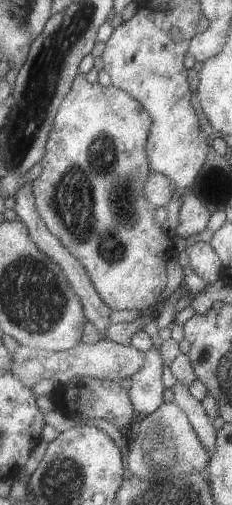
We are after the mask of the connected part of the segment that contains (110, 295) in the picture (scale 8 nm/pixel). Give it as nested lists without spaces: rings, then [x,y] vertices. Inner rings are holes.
[[[78,73],[74,76],[68,93],[60,102],[55,113],[51,130],[47,135],[44,155],[41,159],[42,171],[40,171],[38,177],[30,181],[31,192],[35,198],[35,208],[42,223],[60,241],[62,247],[84,268],[96,293],[111,310],[134,309],[134,311],[144,313],[154,307],[156,303],[162,301],[166,295],[164,291],[166,273],[164,270],[166,269],[166,262],[174,254],[172,240],[170,240],[170,236],[162,232],[160,224],[154,219],[155,207],[145,198],[143,190],[145,181],[152,172],[148,167],[145,152],[146,138],[151,123],[152,120],[149,119],[148,112],[128,92],[122,91],[112,84],[109,86],[100,86],[98,82],[90,84],[86,81],[84,75]]]

